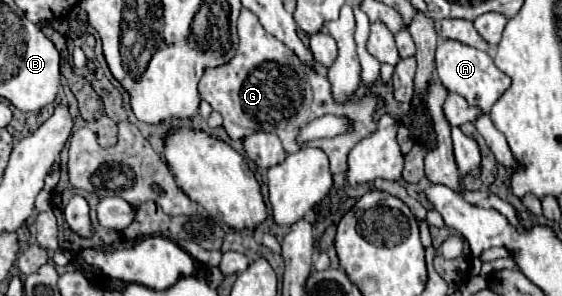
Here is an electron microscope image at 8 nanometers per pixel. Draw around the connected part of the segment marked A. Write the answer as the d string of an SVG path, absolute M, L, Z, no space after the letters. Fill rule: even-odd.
M457 40L439 42L439 46L435 50L435 62L437 62L439 80L443 82L443 86L449 92L461 94L469 104L483 108L483 112L487 112L487 114L489 114L491 106L497 102L497 98L511 86L511 78L495 66L493 58L487 52L471 48Z

